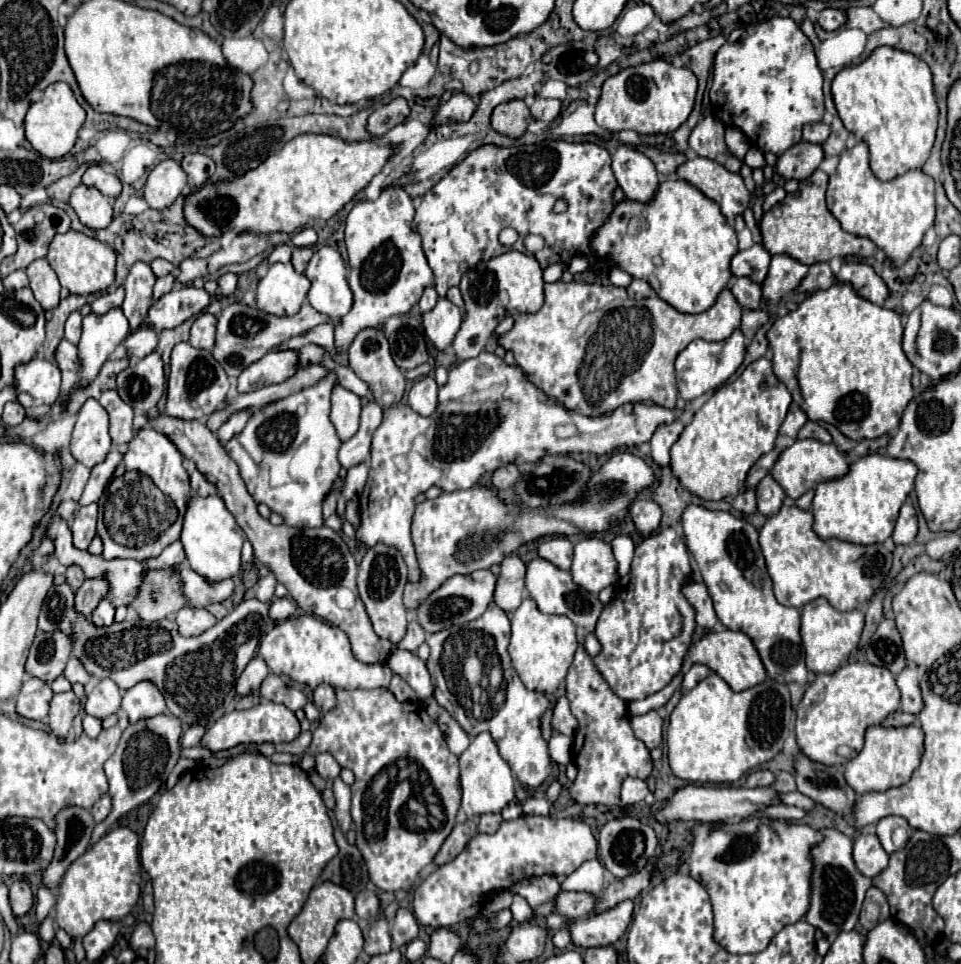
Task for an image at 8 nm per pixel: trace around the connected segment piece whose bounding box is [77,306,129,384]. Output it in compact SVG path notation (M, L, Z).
M121 306L111 308L101 316L91 312L83 318L83 334L77 344L79 358L83 364L81 384L89 384L97 376L107 356L125 340L127 334L129 322L125 320Z

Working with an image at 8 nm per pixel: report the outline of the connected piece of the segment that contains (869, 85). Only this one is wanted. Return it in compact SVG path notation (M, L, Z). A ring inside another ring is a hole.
M875 48L861 64L843 68L831 82L841 122L857 140L867 142L871 170L879 180L893 180L911 168L921 168L935 142L939 108L929 66L903 50Z

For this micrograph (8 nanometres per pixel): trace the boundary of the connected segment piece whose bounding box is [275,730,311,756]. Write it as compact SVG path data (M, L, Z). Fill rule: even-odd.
M307 730L307 732L301 732L295 740L277 744L275 748L277 748L277 752L289 752L289 754L299 754L301 756L309 748L309 744L311 744L311 732Z

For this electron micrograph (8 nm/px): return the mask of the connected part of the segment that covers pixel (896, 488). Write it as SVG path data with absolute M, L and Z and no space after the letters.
M867 454L855 460L847 474L821 482L813 498L813 530L819 538L839 538L853 544L879 544L891 538L897 512L915 486L917 466L883 454Z

